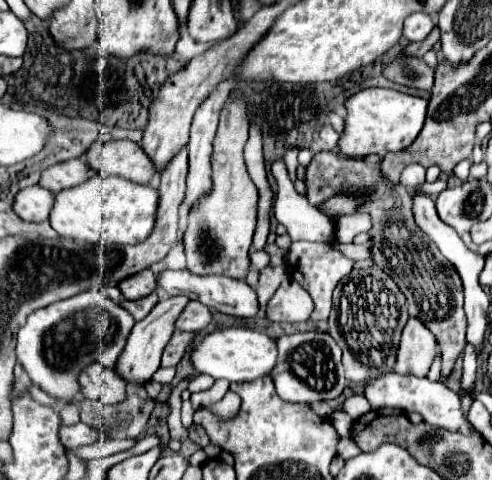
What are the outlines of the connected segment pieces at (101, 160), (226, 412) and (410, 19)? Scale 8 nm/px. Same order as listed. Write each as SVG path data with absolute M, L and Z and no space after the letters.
M111 140L95 142L87 150L87 164L107 176L123 176L137 184L149 184L155 176L155 166L137 142Z
M229 390L229 392L225 394L225 398L223 398L221 402L217 402L217 404L209 406L209 410L215 412L219 418L233 418L233 416L237 414L237 410L239 410L239 404L241 404L239 396Z
M413 12L405 18L405 24L403 24L403 36L413 42L413 40L423 40L431 28L435 28L435 20L423 12Z

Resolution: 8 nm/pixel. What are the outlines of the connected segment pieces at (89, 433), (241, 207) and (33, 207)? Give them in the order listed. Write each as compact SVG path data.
M77 422L71 426L61 424L59 426L59 440L65 448L77 448L77 446L85 446L85 444L93 444L93 442L101 440L101 434L83 422Z
M243 98L227 102L221 112L217 136L213 140L211 190L197 200L187 218L185 254L187 268L193 274L223 274L227 278L231 276L243 280L251 266L249 248L257 222L257 188L249 178L243 160L243 148L247 138L249 126L245 118Z
M31 186L15 196L13 212L27 222L45 222L53 208L53 194L47 188Z

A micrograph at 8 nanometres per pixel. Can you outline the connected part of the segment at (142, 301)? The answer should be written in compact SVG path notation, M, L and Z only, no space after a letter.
M151 292L149 296L145 296L145 298L139 298L139 300L123 300L123 302L119 302L137 322L139 320L143 320L149 312L151 312L151 308L157 304L157 292Z

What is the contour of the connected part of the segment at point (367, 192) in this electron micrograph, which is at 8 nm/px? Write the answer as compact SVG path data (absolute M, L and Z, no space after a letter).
M319 152L307 166L307 200L317 206L331 198L335 192L347 192L349 196L365 196L365 202L357 212L367 212L371 216L371 260L375 266L383 268L399 286L407 298L409 316L419 318L437 338L441 350L441 380L447 380L457 358L465 350L465 328L467 318L463 312L463 284L453 268L415 226L411 216L411 194L399 182L391 184L377 166L363 160L347 160L333 152Z

